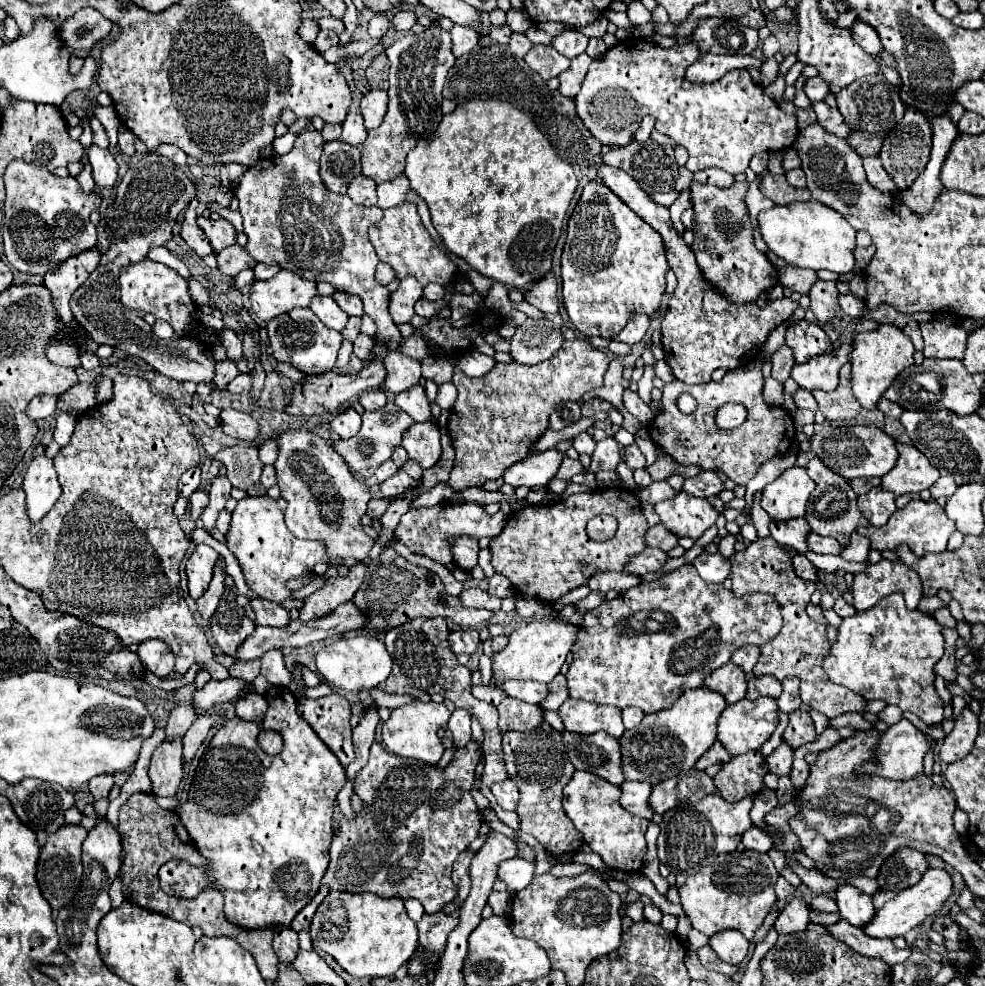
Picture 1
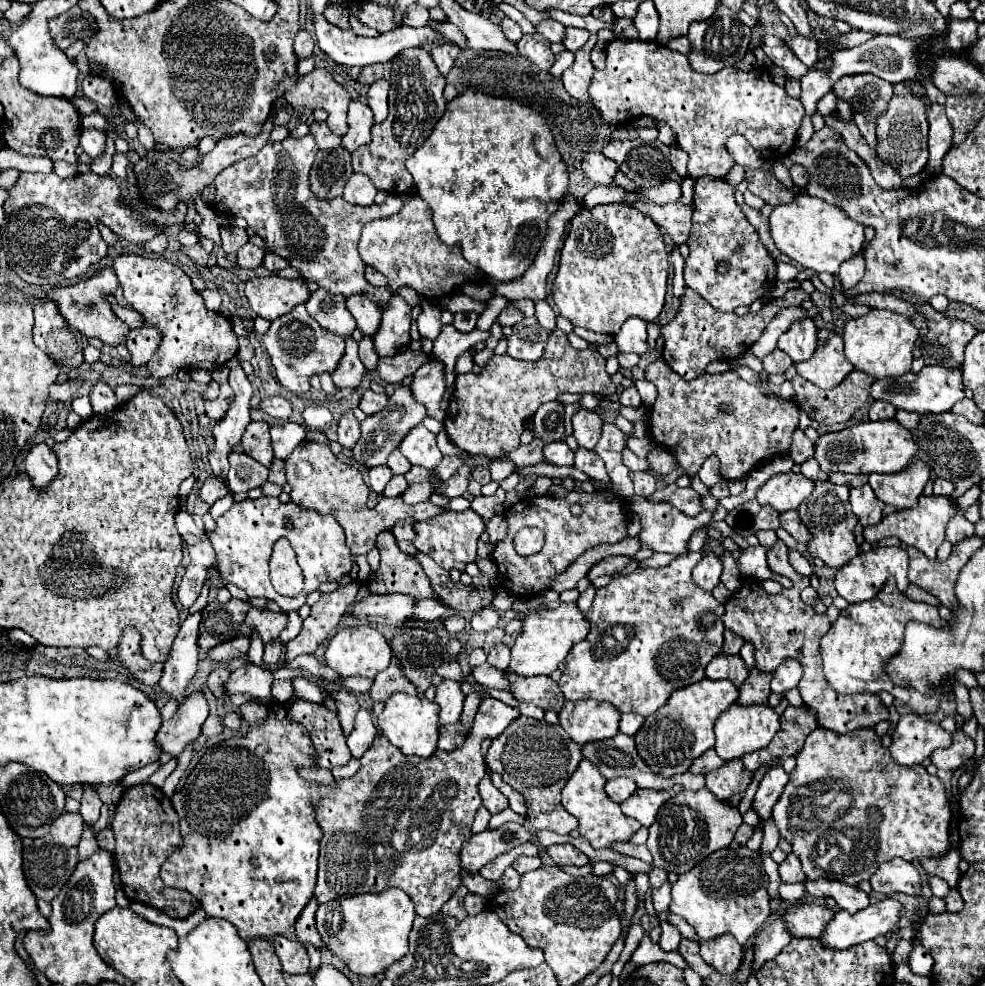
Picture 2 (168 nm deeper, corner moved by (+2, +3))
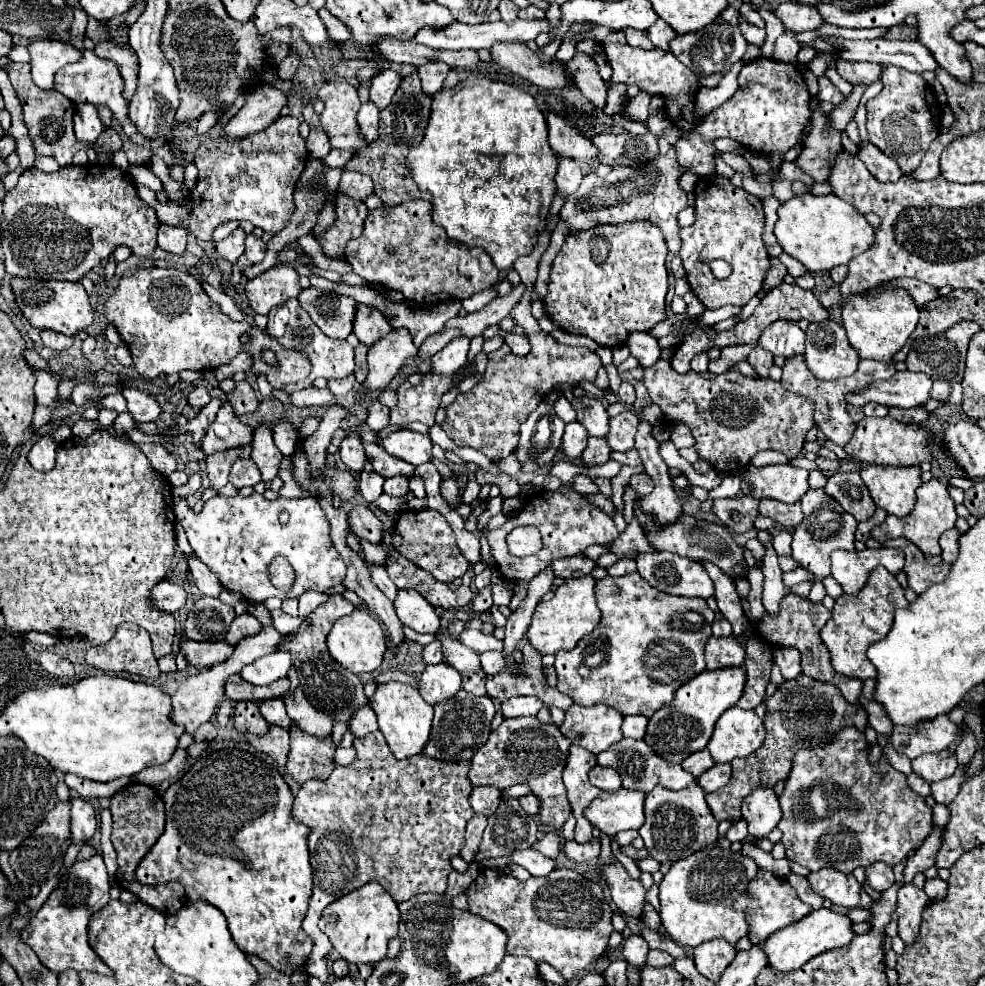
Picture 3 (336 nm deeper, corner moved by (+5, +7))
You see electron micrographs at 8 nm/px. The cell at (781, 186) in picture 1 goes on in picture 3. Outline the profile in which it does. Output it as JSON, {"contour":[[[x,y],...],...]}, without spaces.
{"contour":[[[724,152],[724,154],[720,154],[720,158],[722,158],[728,166],[732,166],[736,172],[740,172],[742,176],[754,176],[750,164],[748,164],[740,154],[736,154],[736,152]]]}

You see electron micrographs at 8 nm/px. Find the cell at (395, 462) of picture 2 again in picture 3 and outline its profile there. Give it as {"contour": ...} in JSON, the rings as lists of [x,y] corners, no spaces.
{"contour":[[[362,442],[364,450],[366,450],[366,458],[370,460],[370,464],[374,466],[374,472],[378,472],[384,478],[392,478],[392,476],[412,476],[416,466],[398,460],[394,456],[390,456],[380,444],[370,444],[370,442]]]}

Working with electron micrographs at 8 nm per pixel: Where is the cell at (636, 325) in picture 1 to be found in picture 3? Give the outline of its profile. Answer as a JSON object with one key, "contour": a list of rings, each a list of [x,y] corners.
{"contour":[[[634,332],[634,334],[630,334],[630,340],[628,340],[626,346],[630,348],[630,354],[634,358],[638,358],[642,368],[648,368],[648,366],[656,364],[658,358],[660,358],[658,340],[654,336],[650,336],[650,334]]]}

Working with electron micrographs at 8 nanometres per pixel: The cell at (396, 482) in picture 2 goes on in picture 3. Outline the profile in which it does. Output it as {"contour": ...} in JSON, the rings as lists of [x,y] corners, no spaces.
{"contour":[[[392,476],[384,482],[384,492],[390,496],[406,496],[408,494],[408,478],[406,476]]]}

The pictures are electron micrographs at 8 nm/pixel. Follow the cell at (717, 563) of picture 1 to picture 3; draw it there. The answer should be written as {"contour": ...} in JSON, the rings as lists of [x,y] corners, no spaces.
{"contour":[[[650,552],[638,556],[638,574],[656,590],[674,596],[710,598],[714,584],[702,564],[694,564],[672,552]]]}

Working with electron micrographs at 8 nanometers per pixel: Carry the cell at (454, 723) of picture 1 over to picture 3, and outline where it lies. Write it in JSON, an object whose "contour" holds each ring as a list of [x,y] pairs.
{"contour":[[[440,662],[434,666],[426,666],[422,672],[418,690],[428,704],[436,704],[436,700],[446,700],[454,696],[462,686],[462,676],[452,666]]]}

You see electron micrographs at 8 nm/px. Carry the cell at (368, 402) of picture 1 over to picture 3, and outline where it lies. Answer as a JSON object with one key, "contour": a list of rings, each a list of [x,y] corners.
{"contour":[[[374,402],[374,404],[370,406],[366,424],[368,424],[374,432],[378,432],[378,430],[382,430],[382,428],[388,426],[388,420],[390,420],[390,408],[382,406],[380,402]]]}

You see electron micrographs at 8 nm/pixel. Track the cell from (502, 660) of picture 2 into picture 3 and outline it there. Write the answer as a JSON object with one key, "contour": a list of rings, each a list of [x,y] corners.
{"contour":[[[484,652],[484,654],[480,654],[480,662],[482,662],[482,668],[486,674],[502,672],[502,668],[506,666],[504,656],[500,652]]]}

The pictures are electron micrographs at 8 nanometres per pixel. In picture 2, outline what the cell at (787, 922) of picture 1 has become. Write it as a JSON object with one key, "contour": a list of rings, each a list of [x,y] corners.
{"contour":[[[771,920],[757,936],[755,936],[755,962],[753,970],[759,970],[765,960],[773,960],[789,942],[793,940],[791,932],[785,926],[785,920]]]}

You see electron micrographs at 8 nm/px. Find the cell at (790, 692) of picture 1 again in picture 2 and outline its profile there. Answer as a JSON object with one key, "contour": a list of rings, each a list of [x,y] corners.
{"contour":[[[787,658],[787,660],[775,670],[773,680],[771,680],[771,690],[773,690],[775,694],[779,694],[779,696],[785,696],[787,690],[791,690],[791,688],[797,686],[797,682],[801,680],[801,676],[803,676],[801,664],[799,664],[797,660],[793,660],[793,658]]]}

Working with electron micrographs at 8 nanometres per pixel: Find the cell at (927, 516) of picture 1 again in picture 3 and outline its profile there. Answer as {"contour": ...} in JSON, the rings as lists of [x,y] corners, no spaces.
{"contour":[[[930,480],[926,484],[920,484],[918,488],[918,500],[916,500],[916,508],[906,516],[906,518],[896,518],[896,516],[888,516],[884,524],[880,524],[878,528],[874,528],[874,538],[882,538],[884,530],[888,532],[888,538],[896,538],[896,536],[904,536],[910,542],[914,542],[924,554],[932,554],[938,556],[940,554],[940,544],[938,538],[942,536],[942,532],[954,528],[956,524],[956,510],[954,510],[954,500],[948,494],[948,484],[942,484],[938,480]]]}

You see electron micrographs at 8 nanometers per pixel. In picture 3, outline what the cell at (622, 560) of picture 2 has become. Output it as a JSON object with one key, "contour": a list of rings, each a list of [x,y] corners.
{"contour":[[[572,556],[572,558],[562,558],[562,560],[552,560],[550,570],[554,576],[560,578],[580,578],[586,576],[594,570],[594,560],[584,558],[584,556]]]}

